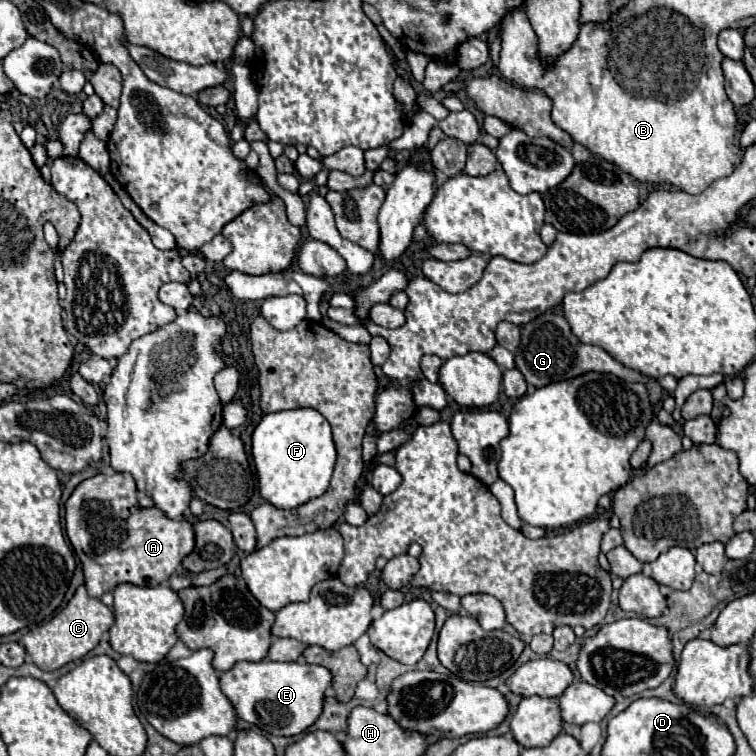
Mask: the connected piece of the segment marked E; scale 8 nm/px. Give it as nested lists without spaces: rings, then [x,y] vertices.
[[[238,662],[220,674],[220,688],[234,704],[238,718],[256,724],[274,736],[296,736],[312,726],[324,708],[326,688],[332,686],[330,670],[318,664],[298,662]]]

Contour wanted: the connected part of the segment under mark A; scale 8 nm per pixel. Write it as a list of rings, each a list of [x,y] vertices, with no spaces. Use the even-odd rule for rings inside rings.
[[[114,472],[110,476],[96,474],[76,486],[66,502],[66,534],[82,560],[86,588],[94,598],[100,598],[104,592],[114,592],[114,588],[124,582],[136,586],[158,586],[168,580],[194,550],[194,526],[184,518],[170,520],[160,508],[140,508],[136,482],[126,472]]]

